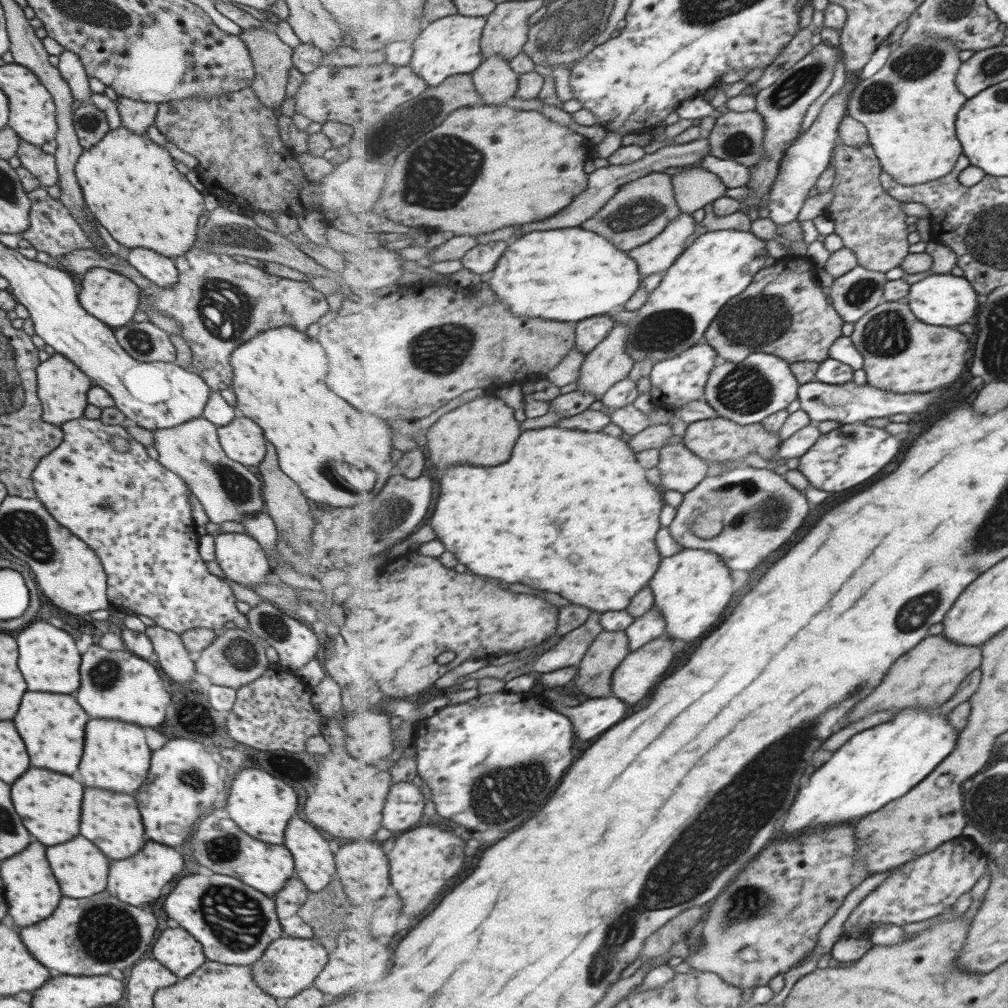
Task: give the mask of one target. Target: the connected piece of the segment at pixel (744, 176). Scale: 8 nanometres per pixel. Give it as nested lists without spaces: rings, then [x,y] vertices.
[[[709,155],[700,163],[701,167],[718,174],[729,188],[747,187],[751,182],[752,167],[743,166],[739,161],[723,160]]]

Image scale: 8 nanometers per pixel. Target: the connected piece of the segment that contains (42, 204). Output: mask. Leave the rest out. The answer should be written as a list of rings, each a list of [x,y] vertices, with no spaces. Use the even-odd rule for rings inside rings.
[[[42,184],[35,190],[26,193],[30,203],[28,227],[18,234],[18,238],[27,240],[36,251],[46,252],[51,258],[62,258],[64,254],[72,250],[82,248],[94,248],[94,244],[88,239],[86,232],[80,224],[71,216],[71,213],[58,199],[49,197]]]

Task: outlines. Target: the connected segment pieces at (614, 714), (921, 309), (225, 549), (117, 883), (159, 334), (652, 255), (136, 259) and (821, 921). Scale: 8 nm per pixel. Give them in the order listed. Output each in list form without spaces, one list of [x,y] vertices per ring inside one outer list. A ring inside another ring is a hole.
[[[615,696],[592,698],[572,708],[555,704],[555,708],[573,720],[581,740],[591,740],[607,732],[627,716],[627,704]]]
[[[933,273],[920,281],[912,284],[910,294],[906,299],[915,316],[933,324],[933,326],[961,326],[971,322],[973,316],[977,316],[980,310],[979,292],[967,280],[965,276],[954,276],[951,273]]]
[[[222,533],[214,534],[214,560],[222,570],[225,578],[242,584],[252,589],[255,584],[264,582],[264,576],[271,571],[268,564],[268,557],[259,543],[251,536],[241,533]]]
[[[146,839],[141,850],[132,857],[121,860],[109,860],[106,876],[106,891],[113,898],[131,906],[141,906],[147,902],[155,902],[161,894],[161,888],[169,884],[175,874],[183,870],[183,860],[174,847],[165,846]]]
[[[129,321],[126,325],[113,328],[118,345],[139,362],[173,363],[176,350],[168,335],[149,321]]]
[[[682,212],[657,238],[628,251],[630,257],[638,262],[642,278],[667,272],[687,248],[687,239],[697,230],[697,226],[699,224],[691,213]]]
[[[141,247],[125,250],[122,255],[138,273],[157,288],[169,288],[177,280],[178,272],[173,258]]]
[[[845,822],[835,826],[823,826],[810,829],[799,834],[798,836],[791,836],[793,840],[781,840],[777,844],[769,844],[769,848],[763,849],[760,854],[753,859],[746,868],[733,880],[722,894],[710,904],[707,909],[705,924],[702,931],[701,940],[697,945],[696,951],[691,958],[687,961],[688,965],[697,971],[712,972],[718,974],[733,986],[741,989],[753,988],[755,986],[767,986],[769,980],[773,980],[775,976],[789,972],[800,960],[807,956],[808,952],[814,950],[819,940],[819,932],[835,917],[838,913],[839,902],[845,903],[845,898],[848,898],[851,891],[862,885],[867,876],[871,874],[866,869],[866,862],[858,858],[858,839],[857,839],[857,826],[856,822]]]

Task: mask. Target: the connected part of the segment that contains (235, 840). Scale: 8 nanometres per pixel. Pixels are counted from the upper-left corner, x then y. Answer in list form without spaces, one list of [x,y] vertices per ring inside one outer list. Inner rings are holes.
[[[212,814],[205,815],[203,820],[199,820],[195,832],[189,834],[187,841],[198,864],[209,868],[211,872],[239,879],[246,886],[255,888],[267,896],[274,896],[282,890],[294,871],[291,853],[285,845],[269,846],[263,841],[255,840],[233,824],[231,819],[217,818]]]

